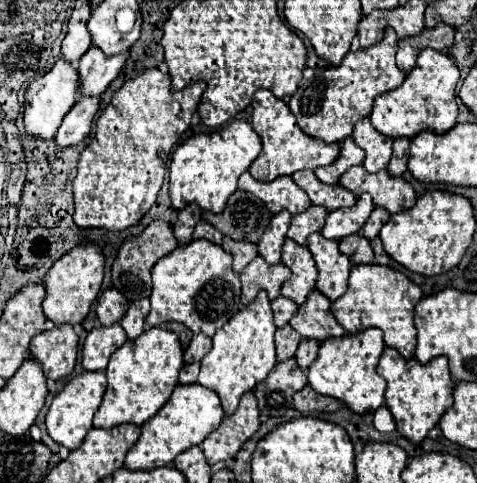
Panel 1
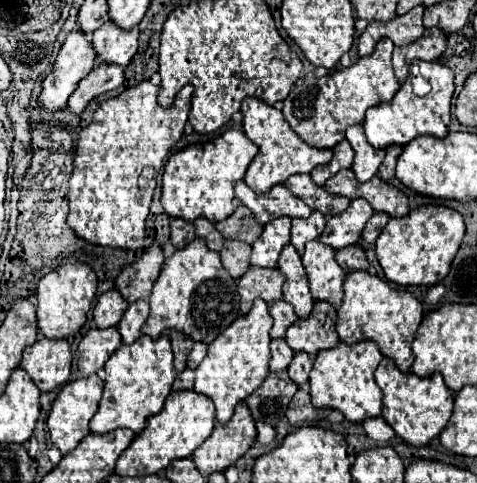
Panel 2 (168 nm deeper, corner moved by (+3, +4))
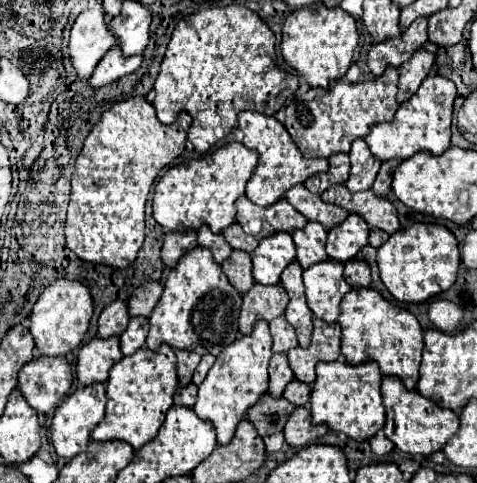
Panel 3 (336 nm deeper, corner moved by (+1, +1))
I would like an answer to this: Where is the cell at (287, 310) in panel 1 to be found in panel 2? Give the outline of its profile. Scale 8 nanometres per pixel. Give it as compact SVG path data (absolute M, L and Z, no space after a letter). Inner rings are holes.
M282 298L276 300L274 304L270 304L270 314L274 318L274 326L270 330L272 338L282 338L286 328L298 320L294 308L290 308L290 304L286 304L286 300L282 300Z

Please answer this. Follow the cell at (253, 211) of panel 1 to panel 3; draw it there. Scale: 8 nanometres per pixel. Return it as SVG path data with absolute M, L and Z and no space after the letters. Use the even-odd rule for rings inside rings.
M238 223L226 227L222 231L224 239L230 243L232 249L240 249L240 251L246 251L246 253L254 253L254 249L258 247L258 241L252 237L252 235L246 235Z

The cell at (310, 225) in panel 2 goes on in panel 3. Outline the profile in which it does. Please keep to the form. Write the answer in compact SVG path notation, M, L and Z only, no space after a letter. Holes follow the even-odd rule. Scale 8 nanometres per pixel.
M308 223L304 229L298 229L292 233L296 251L298 251L298 263L302 269L308 269L310 265L328 259L324 251L326 235L328 231L320 227L320 223Z

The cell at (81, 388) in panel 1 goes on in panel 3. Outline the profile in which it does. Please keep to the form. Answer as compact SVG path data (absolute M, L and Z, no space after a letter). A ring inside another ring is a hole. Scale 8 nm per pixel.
M102 383L80 387L72 395L68 395L64 403L54 411L54 417L52 417L50 431L52 431L54 451L64 459L72 459L80 451L84 451L90 441L92 429L104 419L104 407L106 407L106 389Z

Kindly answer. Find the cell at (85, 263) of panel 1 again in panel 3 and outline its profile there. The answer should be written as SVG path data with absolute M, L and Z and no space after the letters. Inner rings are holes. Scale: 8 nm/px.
M58 279L52 285L48 285L42 291L30 315L30 333L34 337L38 353L48 357L60 357L76 349L88 331L90 317L92 317L92 295L88 287L68 279Z

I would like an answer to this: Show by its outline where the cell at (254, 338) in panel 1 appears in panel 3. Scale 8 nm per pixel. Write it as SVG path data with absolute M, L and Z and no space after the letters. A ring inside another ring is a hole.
M258 321L252 335L236 339L228 345L218 357L212 369L208 371L204 383L198 387L198 401L194 405L194 413L208 421L220 445L228 445L238 423L244 419L246 411L268 391L268 361L272 357L272 337L266 321Z

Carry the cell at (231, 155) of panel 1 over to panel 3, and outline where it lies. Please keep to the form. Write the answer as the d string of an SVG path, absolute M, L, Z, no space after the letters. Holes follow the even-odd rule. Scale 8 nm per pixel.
M232 141L200 159L192 159L168 169L154 189L152 217L166 231L198 231L202 225L208 225L212 233L220 233L224 227L236 221L234 201L244 193L256 163L258 155L254 149Z

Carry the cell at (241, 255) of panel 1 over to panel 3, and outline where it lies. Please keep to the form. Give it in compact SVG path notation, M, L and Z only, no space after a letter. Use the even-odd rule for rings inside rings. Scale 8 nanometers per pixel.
M232 251L232 255L222 263L222 269L234 289L238 293L246 293L252 289L254 279L252 279L252 259L244 251Z

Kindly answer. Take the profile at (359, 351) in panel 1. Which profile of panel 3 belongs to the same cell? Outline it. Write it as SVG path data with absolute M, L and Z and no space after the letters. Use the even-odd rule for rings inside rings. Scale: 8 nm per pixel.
M344 361L318 363L316 365L316 381L312 385L310 395L310 413L314 425L328 425L334 433L344 433L346 437L362 443L372 439L386 421L386 411L380 393L380 369L376 363L362 365L346 365Z

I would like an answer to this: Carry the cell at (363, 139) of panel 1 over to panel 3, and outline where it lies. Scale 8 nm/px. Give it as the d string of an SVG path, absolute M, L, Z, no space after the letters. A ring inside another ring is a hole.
M356 139L352 143L352 149L350 149L350 177L348 181L344 183L348 191L352 193L358 193L358 191L366 191L372 187L376 175L378 175L378 169L380 169L380 161L370 153L368 145L364 139Z

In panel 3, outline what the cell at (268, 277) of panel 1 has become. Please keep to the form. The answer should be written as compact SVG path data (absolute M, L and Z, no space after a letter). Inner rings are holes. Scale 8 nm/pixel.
M260 285L254 287L244 295L244 305L240 311L240 333L250 335L256 321L272 321L274 317L284 315L288 305L288 295L282 285Z

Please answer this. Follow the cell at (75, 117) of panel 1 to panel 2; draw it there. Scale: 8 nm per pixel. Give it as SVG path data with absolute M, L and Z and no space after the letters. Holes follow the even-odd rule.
M100 64L94 68L94 72L90 72L90 76L86 76L86 80L82 80L82 84L78 84L76 92L68 100L66 110L72 116L80 116L96 96L118 88L122 82L124 82L124 70L120 66Z

